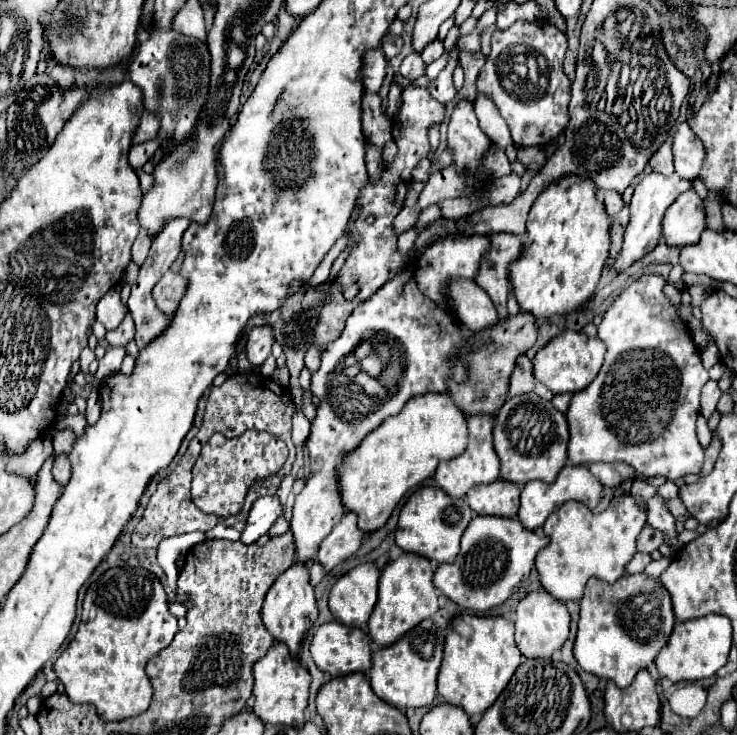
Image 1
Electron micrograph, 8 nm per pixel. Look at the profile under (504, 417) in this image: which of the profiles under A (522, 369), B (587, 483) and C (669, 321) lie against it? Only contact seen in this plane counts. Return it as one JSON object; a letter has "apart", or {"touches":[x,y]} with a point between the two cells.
{"A":{"touches":[520,393]},"B":{"touches":[544,480]},"C":{"touches":[568,438]}}

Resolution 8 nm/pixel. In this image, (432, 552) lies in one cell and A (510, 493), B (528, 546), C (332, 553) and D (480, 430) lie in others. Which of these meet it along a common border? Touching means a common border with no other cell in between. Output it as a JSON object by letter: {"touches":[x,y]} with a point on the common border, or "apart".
{"A":{"touches":[469,506]},"B":{"touches":[460,545]},"C":"apart","D":{"touches":[449,494]}}

